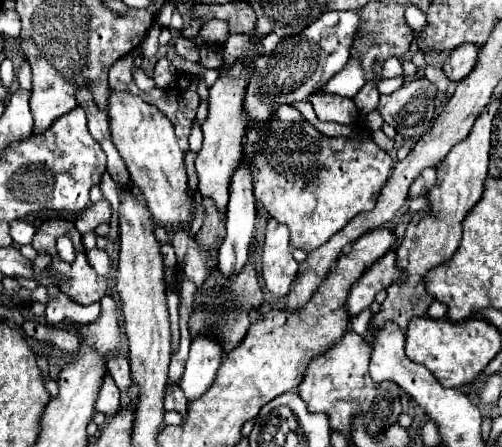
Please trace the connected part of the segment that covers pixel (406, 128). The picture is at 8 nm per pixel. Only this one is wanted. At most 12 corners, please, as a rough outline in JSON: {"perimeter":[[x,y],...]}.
{"perimeter":[[426,78],[380,96],[378,112],[398,134],[418,138],[434,120]]}

